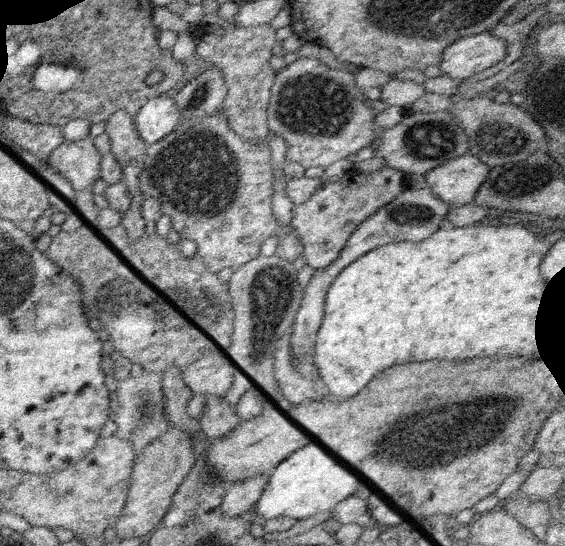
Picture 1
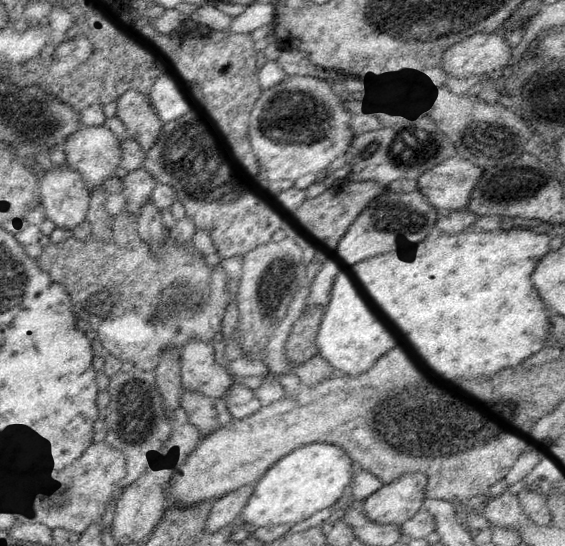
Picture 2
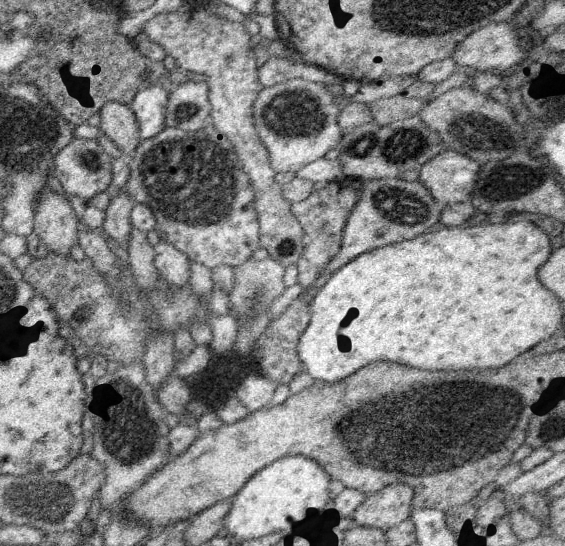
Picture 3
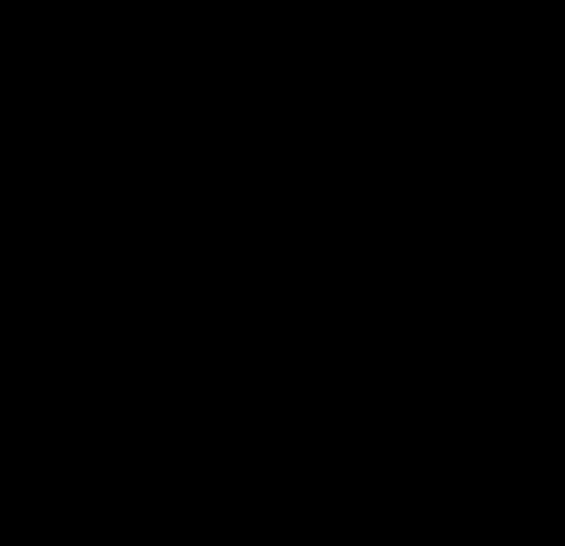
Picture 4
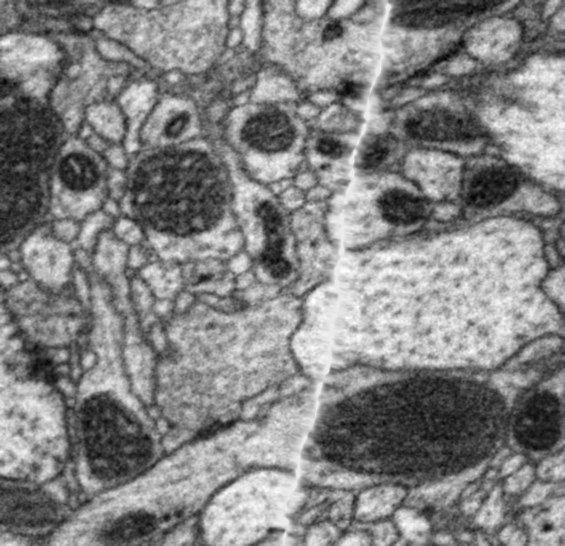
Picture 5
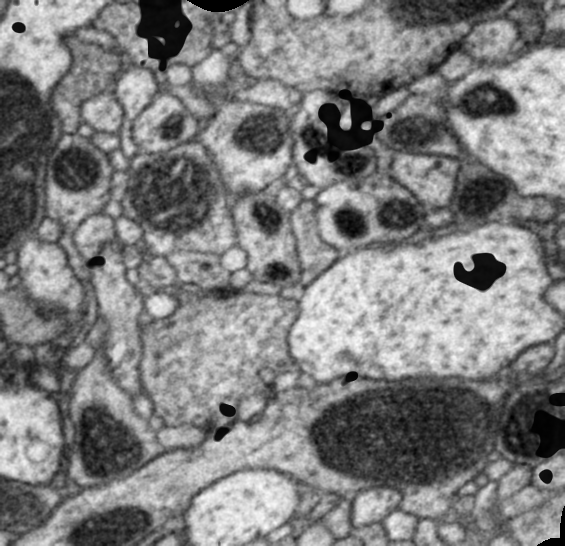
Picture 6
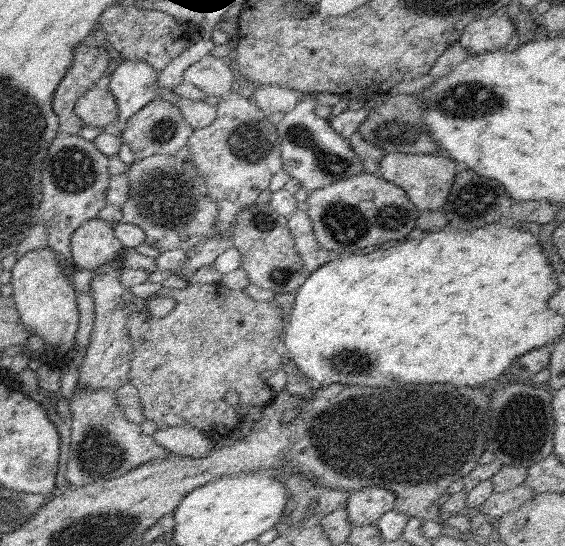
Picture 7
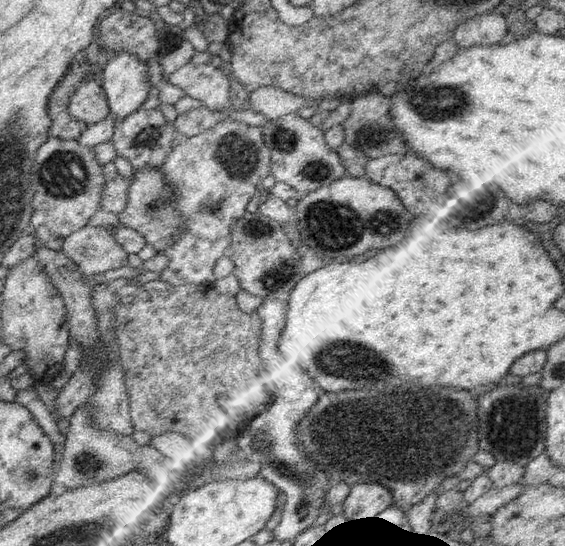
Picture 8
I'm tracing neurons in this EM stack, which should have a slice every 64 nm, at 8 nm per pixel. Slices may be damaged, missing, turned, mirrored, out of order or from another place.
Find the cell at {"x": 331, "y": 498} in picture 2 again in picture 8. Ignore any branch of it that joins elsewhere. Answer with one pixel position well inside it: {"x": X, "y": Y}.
{"x": 208, "y": 521}

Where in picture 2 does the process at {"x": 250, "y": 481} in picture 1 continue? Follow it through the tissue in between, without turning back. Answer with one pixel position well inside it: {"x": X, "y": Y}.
{"x": 223, "y": 511}

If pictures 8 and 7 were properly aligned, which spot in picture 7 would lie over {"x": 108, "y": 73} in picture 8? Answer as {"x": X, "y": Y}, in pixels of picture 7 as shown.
{"x": 111, "y": 70}

